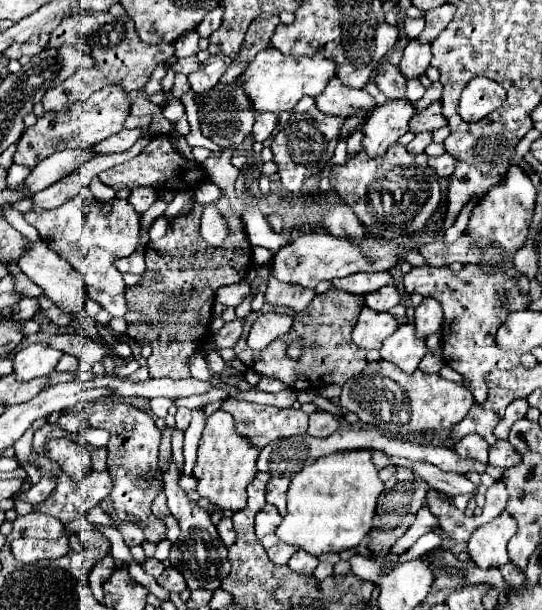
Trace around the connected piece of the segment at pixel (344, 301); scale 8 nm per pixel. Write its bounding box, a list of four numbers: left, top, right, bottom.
[234,291,366,391]

